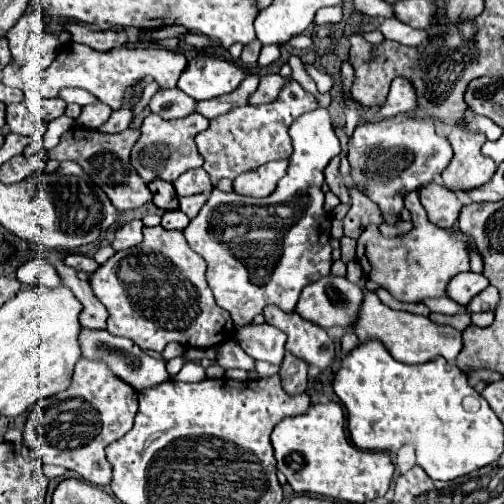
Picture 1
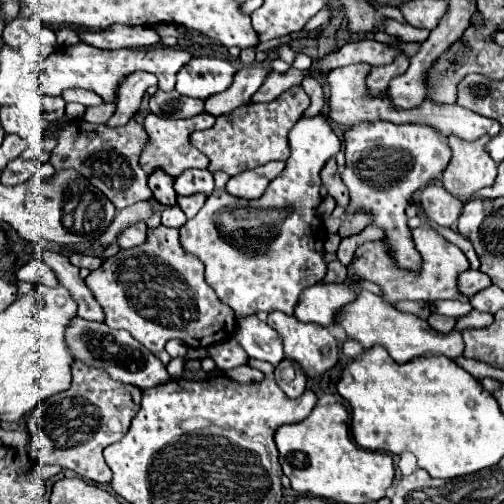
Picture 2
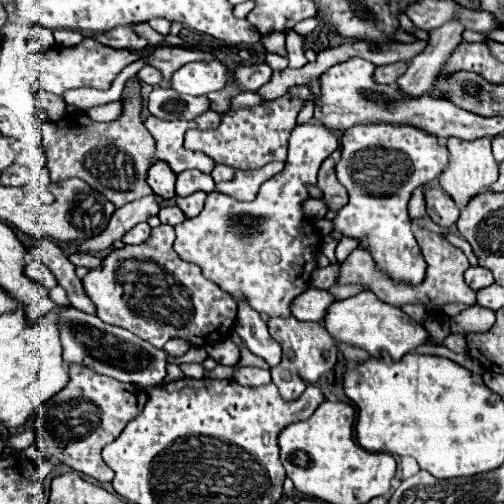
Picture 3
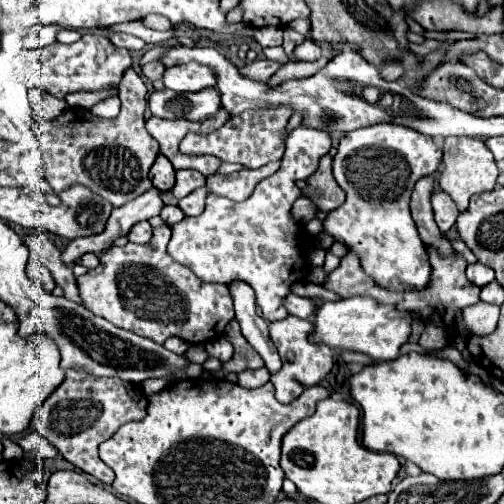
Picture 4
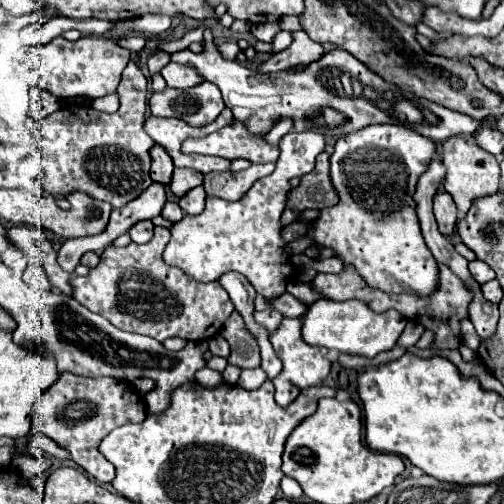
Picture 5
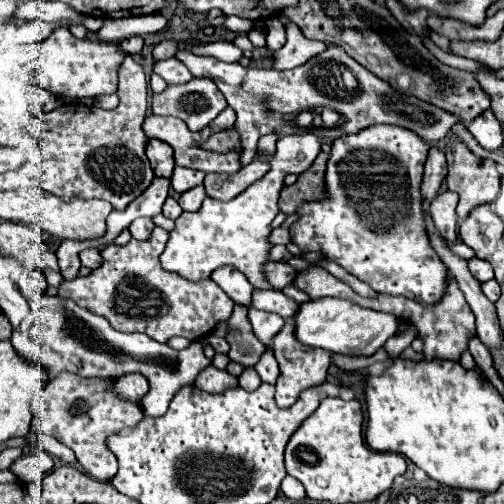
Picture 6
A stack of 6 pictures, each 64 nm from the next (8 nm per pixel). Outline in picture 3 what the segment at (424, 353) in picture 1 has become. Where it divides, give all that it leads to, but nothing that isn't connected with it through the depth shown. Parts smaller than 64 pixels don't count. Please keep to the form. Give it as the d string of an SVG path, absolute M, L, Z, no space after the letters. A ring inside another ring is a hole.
M360 292L358 296L332 304L326 314L324 326L338 344L364 348L370 356L378 356L380 350L386 350L392 360L402 360L402 356L414 352L418 346L430 340L430 334L420 322L412 320L400 308L382 302L374 292ZM450 334L450 336L446 336L446 338L440 342L440 346L446 346L448 350L452 350L452 352L456 352L456 354L466 352L466 340L464 340L462 334Z

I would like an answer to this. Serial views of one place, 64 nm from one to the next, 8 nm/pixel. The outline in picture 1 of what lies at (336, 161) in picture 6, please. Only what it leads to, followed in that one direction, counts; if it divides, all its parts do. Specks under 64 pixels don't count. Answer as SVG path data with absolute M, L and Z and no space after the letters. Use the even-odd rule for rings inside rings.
M404 112L382 122L356 126L348 142L348 162L352 166L352 180L358 190L376 202L388 224L398 222L396 214L404 208L402 198L410 190L434 182L446 164L452 160L452 146L446 136L436 132L432 118L422 118L418 112Z

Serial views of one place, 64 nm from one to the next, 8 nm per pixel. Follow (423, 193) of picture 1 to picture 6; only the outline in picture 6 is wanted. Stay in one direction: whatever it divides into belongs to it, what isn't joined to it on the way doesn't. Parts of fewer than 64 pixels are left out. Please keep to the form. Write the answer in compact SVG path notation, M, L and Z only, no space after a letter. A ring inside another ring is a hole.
M440 192L430 204L430 214L436 222L436 230L440 236L444 236L446 242L456 242L456 204L458 198L454 192Z

